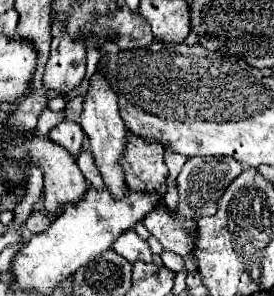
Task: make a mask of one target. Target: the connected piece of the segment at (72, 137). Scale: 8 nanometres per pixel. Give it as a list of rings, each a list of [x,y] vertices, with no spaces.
[[[62,121],[58,123],[54,129],[50,129],[48,135],[54,143],[62,145],[64,149],[68,149],[74,157],[80,155],[82,151],[82,143],[84,143],[84,131],[80,129],[80,123],[72,123],[72,121]]]

